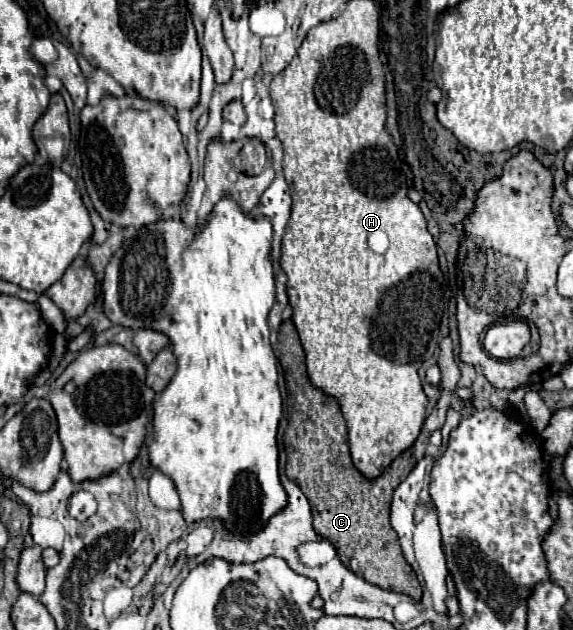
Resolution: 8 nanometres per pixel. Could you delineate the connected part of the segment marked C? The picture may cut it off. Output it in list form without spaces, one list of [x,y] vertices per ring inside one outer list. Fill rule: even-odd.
[[[292,320],[282,322],[278,332],[278,342],[280,342],[280,366],[284,370],[286,388],[288,388],[288,402],[296,410],[290,412],[290,428],[286,428],[284,432],[284,444],[288,448],[286,476],[294,480],[310,500],[312,514],[314,514],[314,530],[318,532],[318,536],[322,536],[336,548],[344,566],[348,566],[356,576],[384,590],[402,592],[412,596],[414,600],[420,600],[422,586],[418,578],[414,578],[412,566],[402,556],[398,536],[390,526],[390,502],[392,502],[392,492],[402,482],[402,476],[406,478],[416,466],[416,460],[424,458],[430,434],[434,430],[440,430],[446,422],[446,412],[450,408],[450,400],[456,390],[456,382],[460,378],[460,368],[454,362],[452,340],[444,338],[439,345],[440,358],[437,364],[442,370],[442,392],[436,408],[426,418],[424,428],[414,444],[414,454],[406,450],[376,480],[364,478],[354,468],[350,458],[350,448],[348,448],[346,422],[340,412],[340,404],[336,402],[334,396],[328,396],[316,386],[312,386],[306,374],[304,350],[300,346],[298,332]]]

